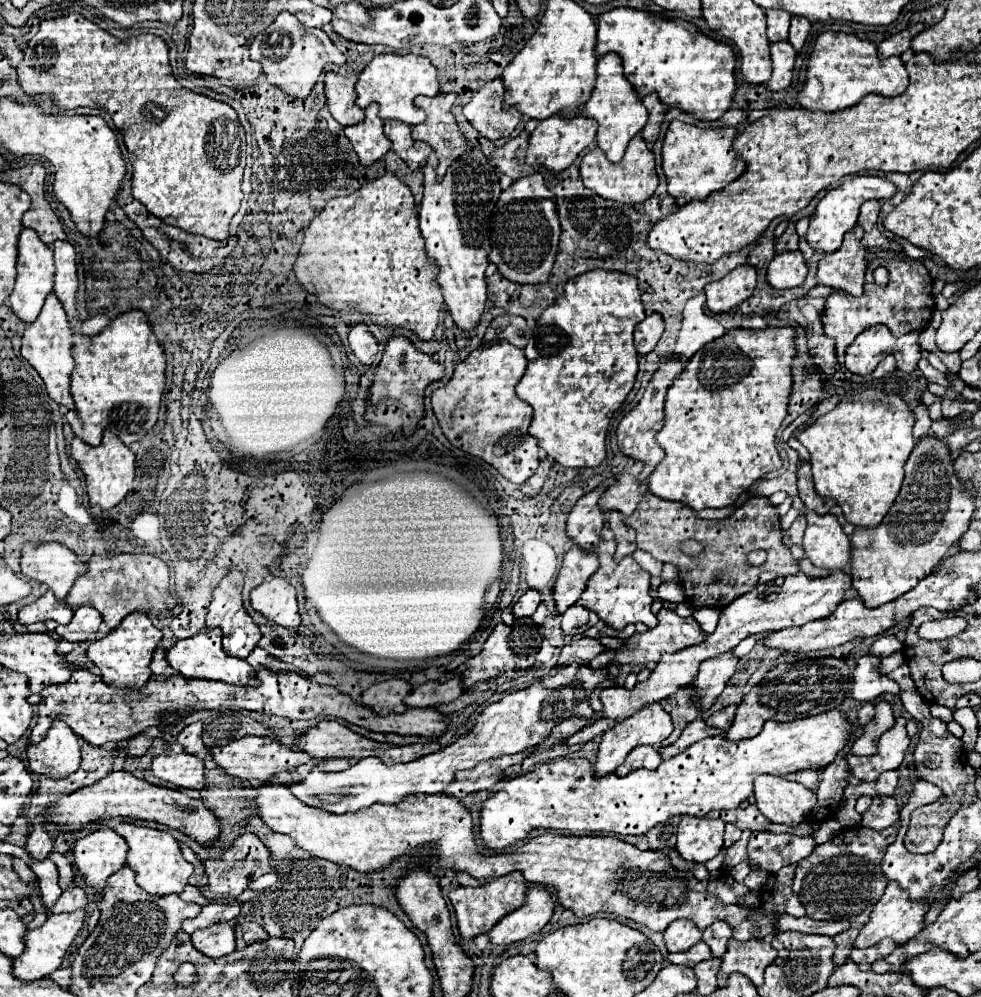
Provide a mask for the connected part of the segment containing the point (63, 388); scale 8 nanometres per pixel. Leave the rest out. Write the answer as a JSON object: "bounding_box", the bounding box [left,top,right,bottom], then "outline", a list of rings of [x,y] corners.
{"bounding_box":[21,293,75,409],"outline":[[[53,293],[45,299],[45,305],[41,309],[41,317],[37,317],[37,321],[33,321],[33,325],[25,327],[25,333],[21,339],[21,355],[41,375],[51,399],[59,405],[73,409],[73,399],[69,393],[69,377],[71,377],[71,371],[75,365],[75,361],[73,361],[73,333],[71,333],[67,313],[65,313],[61,301]]]}

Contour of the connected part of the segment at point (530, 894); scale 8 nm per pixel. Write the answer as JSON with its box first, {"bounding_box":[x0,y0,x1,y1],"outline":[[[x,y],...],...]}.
{"bounding_box":[487,887,555,945],"outline":[[[531,887],[527,889],[525,905],[521,905],[521,909],[515,909],[513,913],[505,915],[497,925],[493,925],[493,931],[489,931],[487,937],[495,945],[523,941],[545,927],[545,923],[553,915],[553,907],[555,903],[551,899],[551,893],[541,887]]]}

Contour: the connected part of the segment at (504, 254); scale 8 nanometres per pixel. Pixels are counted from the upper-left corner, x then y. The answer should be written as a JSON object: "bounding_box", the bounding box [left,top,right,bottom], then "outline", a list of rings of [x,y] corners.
{"bounding_box":[489,173,561,287],"outline":[[[531,173],[513,181],[499,197],[491,223],[491,247],[489,261],[497,265],[499,273],[519,285],[541,287],[551,275],[551,267],[557,255],[557,243],[561,225],[557,217],[557,205],[553,193],[547,189],[541,173]]]}

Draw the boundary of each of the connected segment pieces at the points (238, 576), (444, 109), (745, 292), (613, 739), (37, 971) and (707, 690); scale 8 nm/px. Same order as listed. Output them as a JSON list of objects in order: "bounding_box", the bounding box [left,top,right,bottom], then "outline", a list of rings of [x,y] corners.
[{"bounding_box":[207,571,261,659],"outline":[[[231,571],[221,579],[221,583],[213,589],[213,601],[211,601],[209,613],[207,613],[207,627],[209,629],[219,627],[223,631],[225,653],[245,659],[253,651],[257,641],[261,639],[261,631],[259,631],[257,623],[253,621],[253,617],[243,607],[241,589],[243,589],[243,573],[241,571]]]},{"bounding_box":[413,93,467,179],"outline":[[[439,93],[437,97],[417,97],[415,103],[425,109],[427,119],[413,127],[413,137],[427,141],[439,157],[437,177],[441,179],[447,167],[467,149],[467,139],[463,137],[451,105],[455,103],[455,93]]]},{"bounding_box":[705,265,757,313],"outline":[[[751,265],[737,267],[723,279],[709,283],[705,287],[707,307],[713,313],[729,311],[753,295],[755,283],[757,283],[757,273]]]},{"bounding_box":[595,703,673,777],"outline":[[[653,703],[653,705],[643,705],[637,713],[633,713],[633,717],[627,717],[625,721],[617,723],[613,729],[609,729],[603,735],[603,741],[599,745],[599,753],[597,753],[597,763],[595,763],[595,773],[597,777],[613,773],[627,757],[627,753],[637,747],[637,745],[657,745],[663,739],[667,739],[673,731],[673,723],[671,723],[671,715],[661,707],[661,703]]]},{"bounding_box":[13,909,85,981],"outline":[[[77,909],[77,911],[71,911],[71,913],[59,913],[59,915],[51,913],[41,927],[27,931],[25,933],[27,949],[25,949],[23,955],[15,957],[15,969],[13,969],[15,975],[21,977],[23,981],[49,977],[63,963],[63,957],[65,957],[67,949],[71,947],[73,939],[77,937],[77,933],[81,931],[83,921],[85,921],[85,909]]]},{"bounding_box":[693,651,739,711],"outline":[[[729,651],[729,653],[721,653],[721,657],[713,657],[701,665],[699,679],[695,679],[693,685],[699,687],[703,711],[707,711],[713,705],[713,701],[721,695],[725,683],[737,669],[737,661],[739,659],[733,655],[733,651]]]}]

